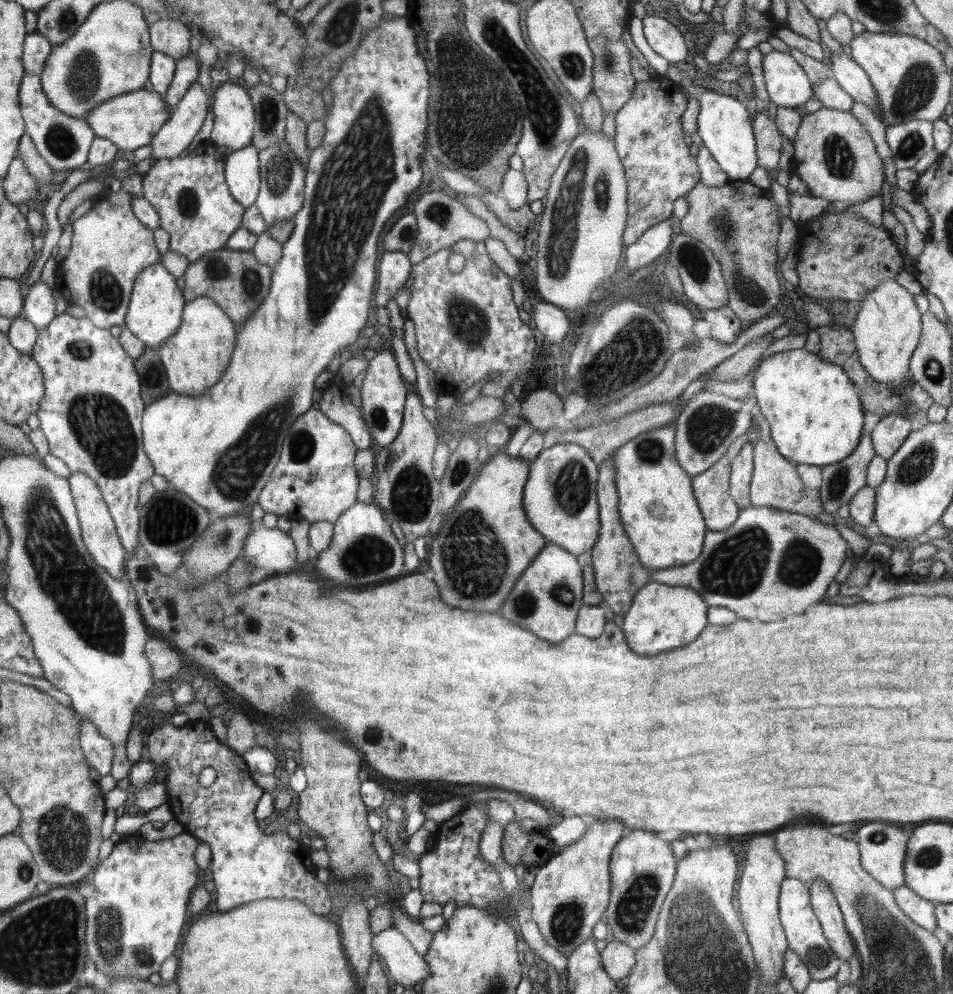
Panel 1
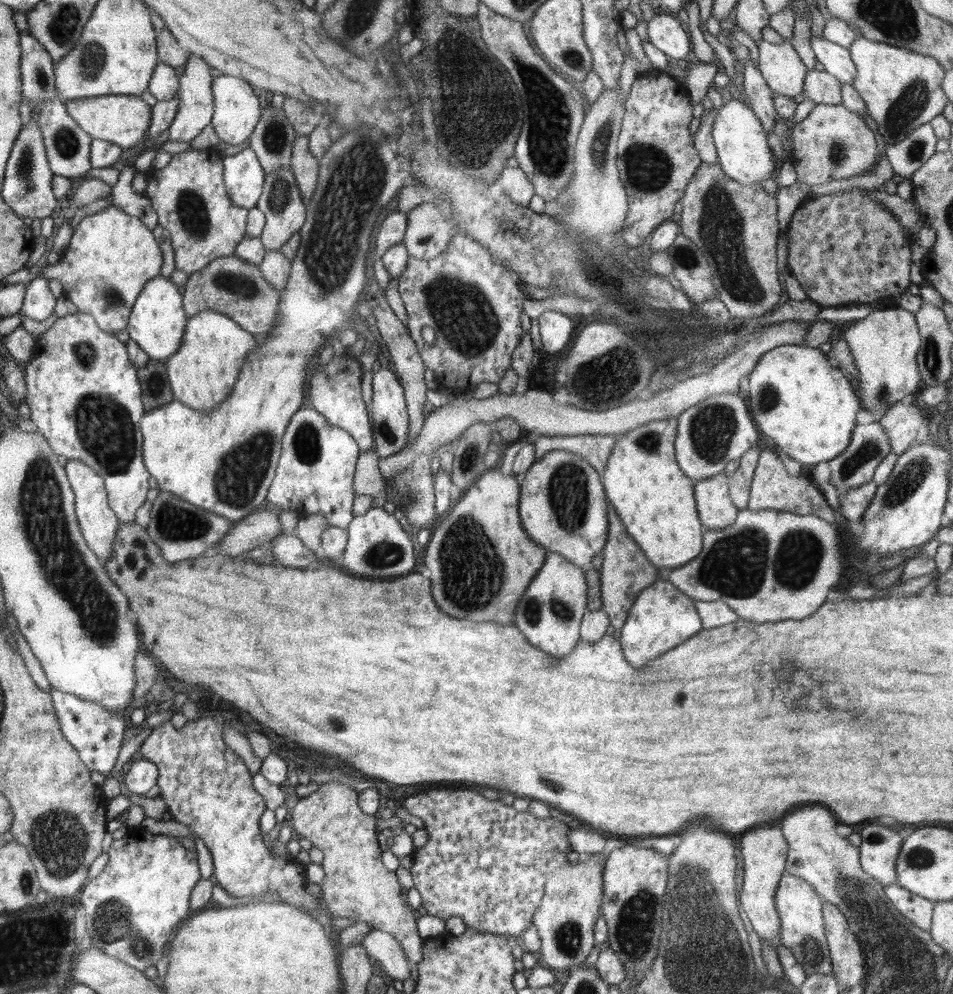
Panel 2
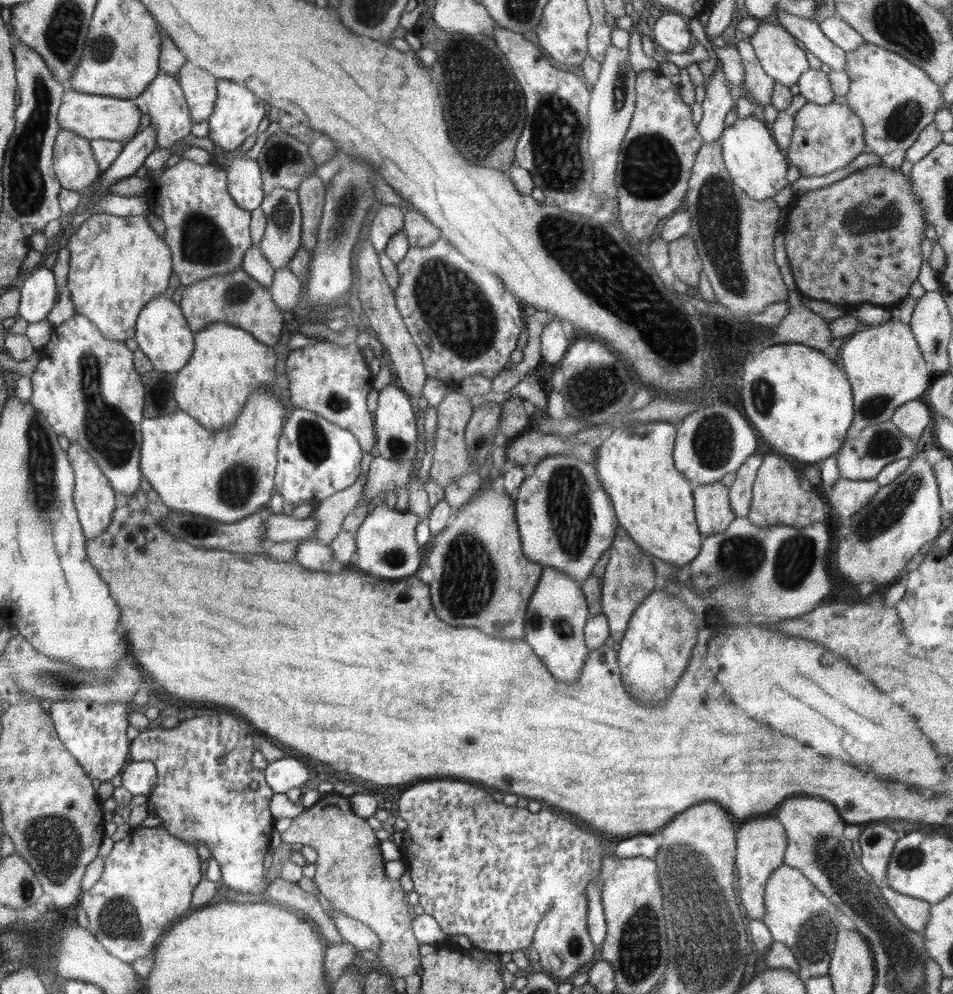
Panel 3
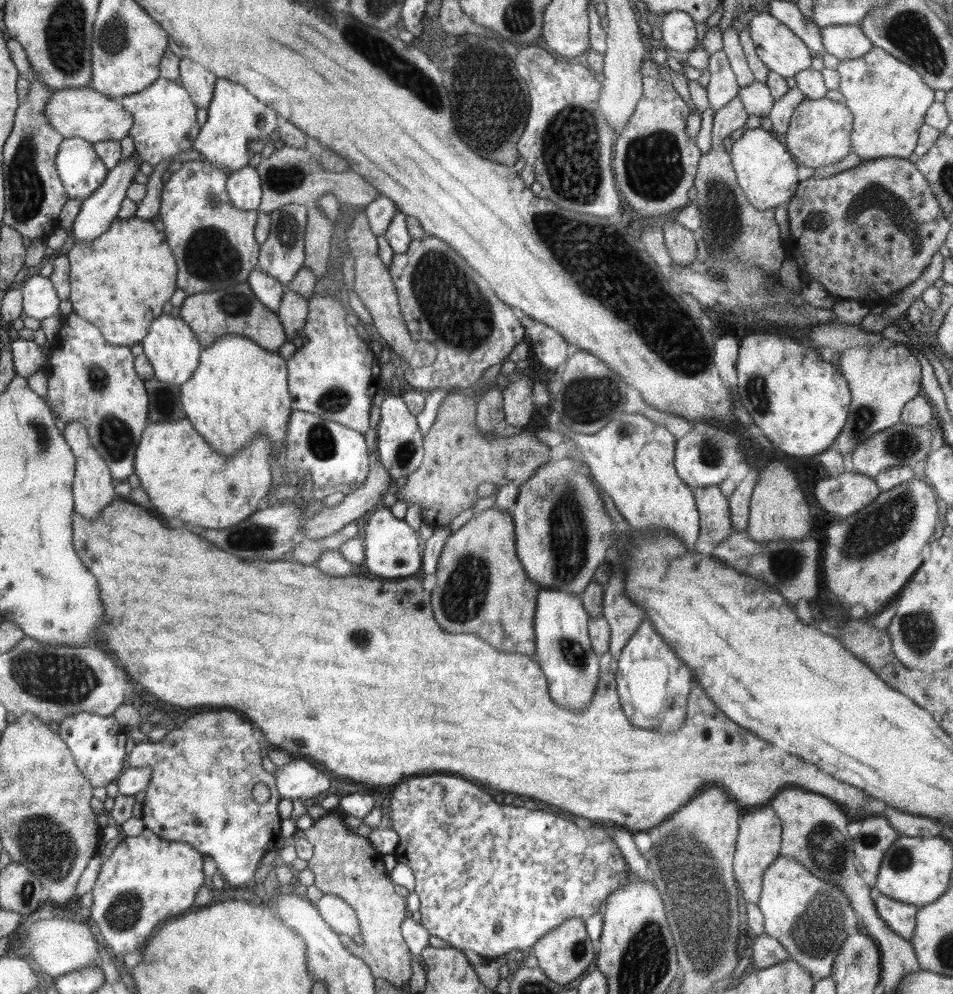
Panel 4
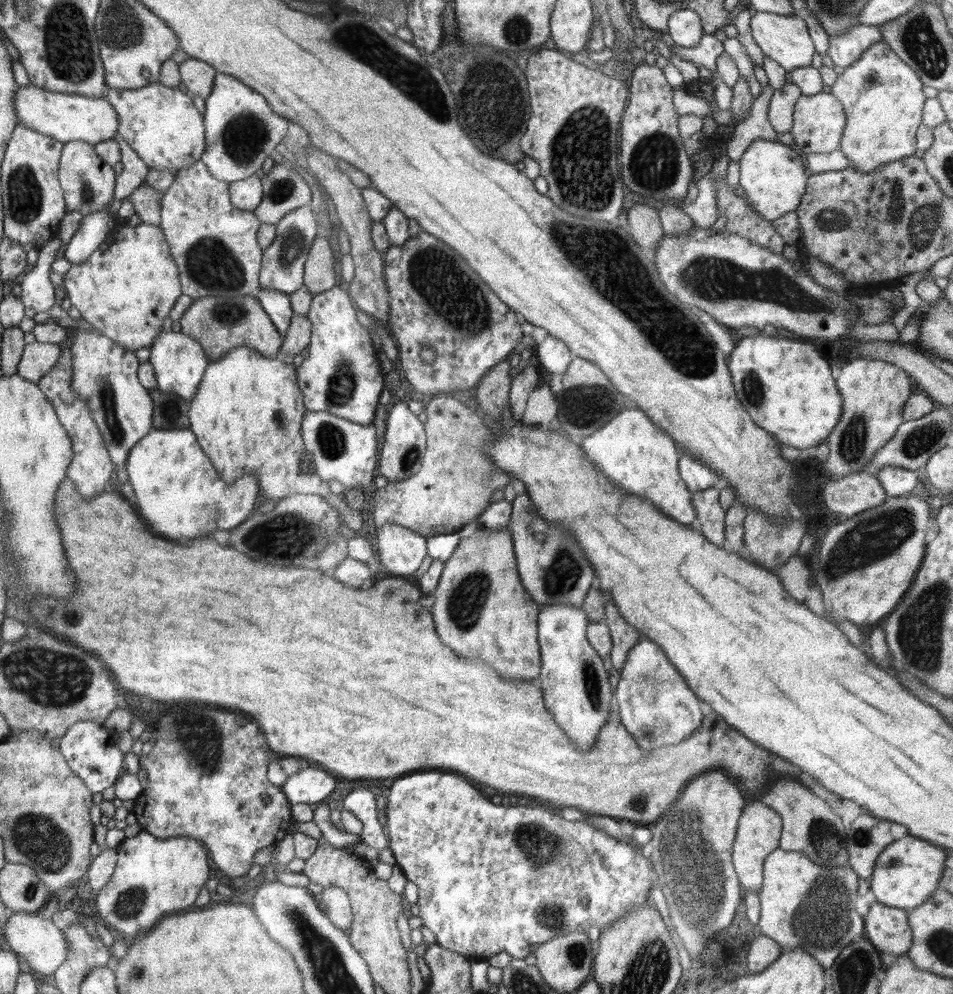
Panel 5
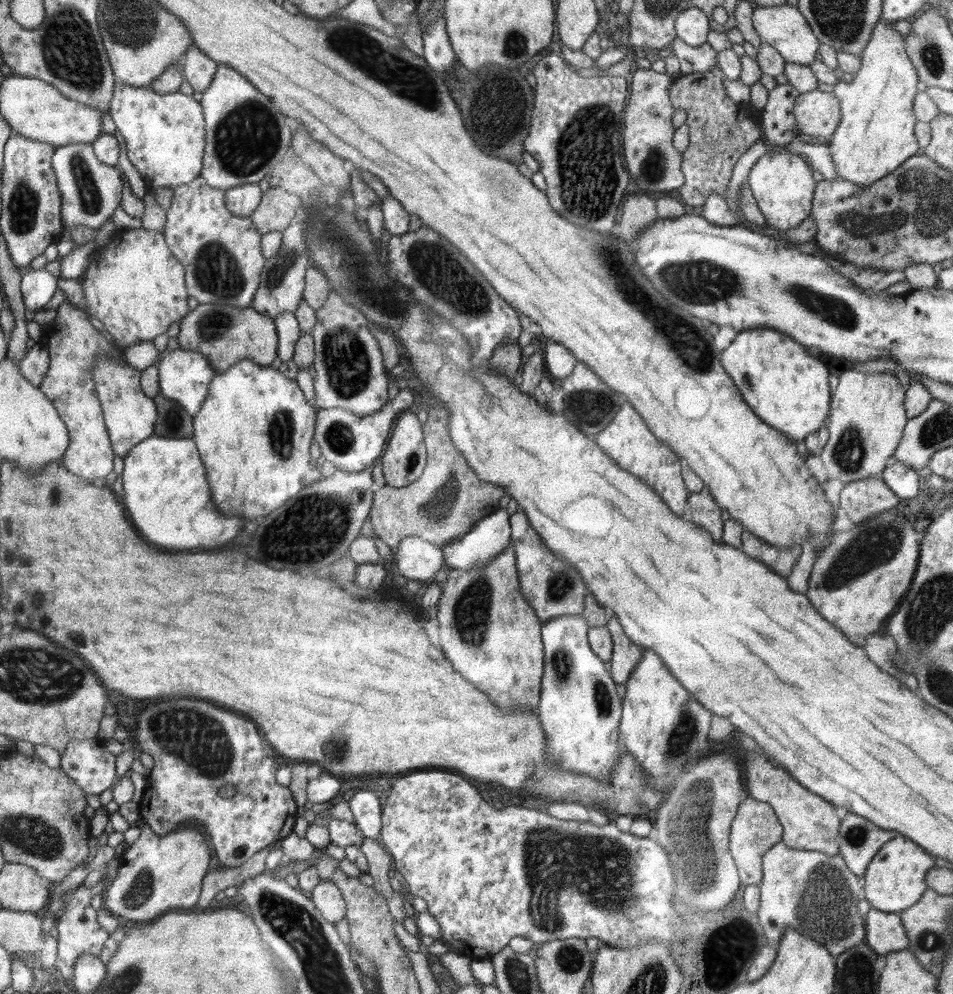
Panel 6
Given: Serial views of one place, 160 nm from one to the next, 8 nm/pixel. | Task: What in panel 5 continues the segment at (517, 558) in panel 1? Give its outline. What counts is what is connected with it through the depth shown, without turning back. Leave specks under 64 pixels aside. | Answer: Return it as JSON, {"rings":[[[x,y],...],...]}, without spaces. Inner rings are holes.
{"rings":[[[481,526],[470,537],[460,538],[452,557],[446,561],[434,592],[432,617],[442,644],[450,646],[464,658],[480,658],[500,676],[506,678],[534,678],[541,671],[541,652],[538,642],[538,614],[541,609],[522,585],[513,552],[512,533],[507,527],[489,530]]]}

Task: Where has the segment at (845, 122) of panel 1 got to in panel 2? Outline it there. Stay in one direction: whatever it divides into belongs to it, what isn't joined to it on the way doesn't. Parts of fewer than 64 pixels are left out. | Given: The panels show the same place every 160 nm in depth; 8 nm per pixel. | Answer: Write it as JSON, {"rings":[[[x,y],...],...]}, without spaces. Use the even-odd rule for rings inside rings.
{"rings":[[[816,104],[804,120],[791,127],[792,153],[790,160],[797,180],[810,186],[836,179],[849,179],[869,171],[878,158],[874,132],[864,119],[843,105]]]}

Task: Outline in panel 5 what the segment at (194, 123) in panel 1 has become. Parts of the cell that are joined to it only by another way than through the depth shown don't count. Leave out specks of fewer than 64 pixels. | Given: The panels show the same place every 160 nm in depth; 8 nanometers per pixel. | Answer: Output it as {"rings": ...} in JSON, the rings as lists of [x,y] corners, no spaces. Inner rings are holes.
{"rings":[[[188,57],[179,65],[181,82],[188,88],[188,93],[204,100],[211,94],[214,86],[216,69],[203,60]]]}

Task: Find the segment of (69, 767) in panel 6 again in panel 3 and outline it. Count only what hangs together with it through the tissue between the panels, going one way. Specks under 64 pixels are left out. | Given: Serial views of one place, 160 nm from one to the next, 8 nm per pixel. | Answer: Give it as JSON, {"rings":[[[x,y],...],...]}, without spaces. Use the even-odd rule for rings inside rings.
{"rings":[[[54,701],[50,711],[58,738],[95,783],[120,774],[130,741],[126,735],[128,712],[122,702]]]}

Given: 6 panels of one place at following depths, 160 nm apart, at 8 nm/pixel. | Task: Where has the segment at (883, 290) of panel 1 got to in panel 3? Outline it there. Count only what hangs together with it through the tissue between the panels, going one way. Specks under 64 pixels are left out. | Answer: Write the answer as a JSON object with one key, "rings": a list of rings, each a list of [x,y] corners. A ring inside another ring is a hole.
{"rings":[[[892,317],[886,323],[865,326],[862,331],[846,338],[841,347],[843,371],[853,392],[854,418],[851,430],[854,432],[890,421],[899,406],[918,399],[931,385],[933,375],[922,357],[911,326]]]}

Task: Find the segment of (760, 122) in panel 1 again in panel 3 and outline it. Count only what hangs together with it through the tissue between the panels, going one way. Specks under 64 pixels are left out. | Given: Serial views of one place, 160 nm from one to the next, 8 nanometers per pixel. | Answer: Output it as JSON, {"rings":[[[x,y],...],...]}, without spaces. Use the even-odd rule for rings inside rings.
{"rings":[[[740,40],[737,43],[737,49],[744,69],[743,86],[749,94],[750,100],[755,105],[763,106],[764,108],[764,106],[768,106],[772,102],[771,98],[775,82],[760,66],[760,61],[749,41]]]}

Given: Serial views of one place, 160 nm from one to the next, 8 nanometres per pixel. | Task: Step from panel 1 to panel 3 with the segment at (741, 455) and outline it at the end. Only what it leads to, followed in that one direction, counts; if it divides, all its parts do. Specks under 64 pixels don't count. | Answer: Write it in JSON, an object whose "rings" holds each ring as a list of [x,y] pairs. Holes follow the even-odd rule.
{"rings":[[[754,453],[737,470],[736,479],[729,489],[729,503],[738,518],[744,518],[749,515],[753,495],[753,482],[762,461],[762,456]]]}

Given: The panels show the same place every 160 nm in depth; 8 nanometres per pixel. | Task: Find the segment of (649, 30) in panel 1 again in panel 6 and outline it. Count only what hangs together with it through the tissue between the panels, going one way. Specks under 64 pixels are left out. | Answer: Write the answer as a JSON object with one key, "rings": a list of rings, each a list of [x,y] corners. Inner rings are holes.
{"rings":[[[687,8],[678,13],[675,31],[686,44],[692,46],[704,44],[709,32],[708,17],[699,8]]]}

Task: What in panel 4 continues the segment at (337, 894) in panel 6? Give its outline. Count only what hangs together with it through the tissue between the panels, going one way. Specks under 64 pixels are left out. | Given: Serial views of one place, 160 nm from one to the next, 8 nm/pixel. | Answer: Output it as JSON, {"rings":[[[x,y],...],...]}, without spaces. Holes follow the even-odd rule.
{"rings":[[[323,894],[315,906],[322,918],[339,935],[348,935],[350,938],[361,934],[359,920],[355,910],[339,896]]]}

